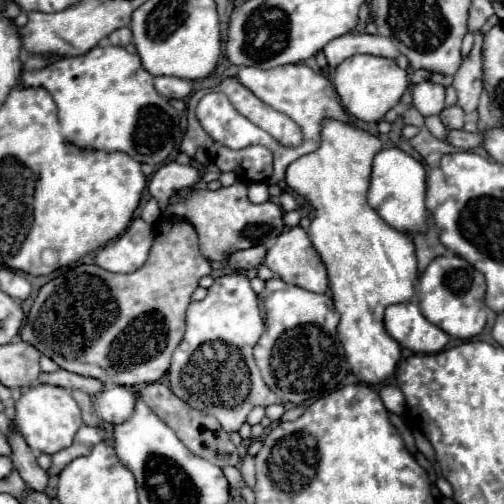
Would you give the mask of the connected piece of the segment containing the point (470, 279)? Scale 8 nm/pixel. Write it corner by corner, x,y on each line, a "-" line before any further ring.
438,256
434,258
424,274
418,280
418,306
420,312
436,326
440,326
446,334
468,340
482,332
488,308
484,304
486,282
484,276
464,258
460,256

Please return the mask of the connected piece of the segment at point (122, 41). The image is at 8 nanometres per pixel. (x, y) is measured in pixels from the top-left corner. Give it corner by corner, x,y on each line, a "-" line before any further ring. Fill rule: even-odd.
118,28
118,30
114,30
114,32
108,36
108,42
110,42
112,46
128,46
130,40
132,40
130,28

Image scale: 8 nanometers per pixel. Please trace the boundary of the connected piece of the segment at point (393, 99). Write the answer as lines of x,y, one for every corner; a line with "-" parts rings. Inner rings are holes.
356,54
346,58
334,74
334,88
340,96
342,106
362,122
378,122
384,114
394,108
408,88
408,74
394,60
372,54

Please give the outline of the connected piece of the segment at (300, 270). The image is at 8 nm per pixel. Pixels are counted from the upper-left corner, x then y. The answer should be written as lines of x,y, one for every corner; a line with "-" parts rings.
294,226
290,228
288,232
280,234
276,238
276,242
268,248
268,254
266,254
266,260
264,264
276,274
280,276
284,282
288,284
294,284
294,286
300,286
304,290
310,290
310,292
326,292
328,288
328,276
326,276
326,268
318,256
318,252
314,250
308,234
300,228
300,226

